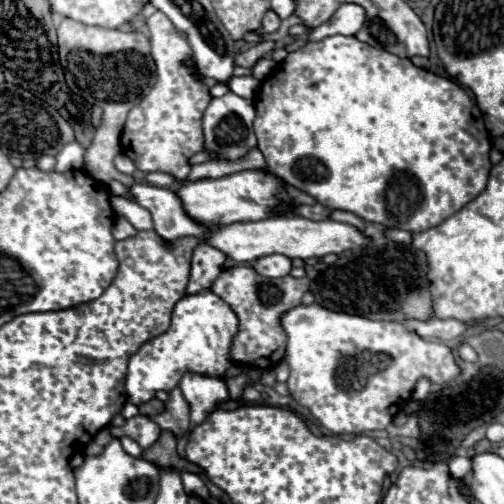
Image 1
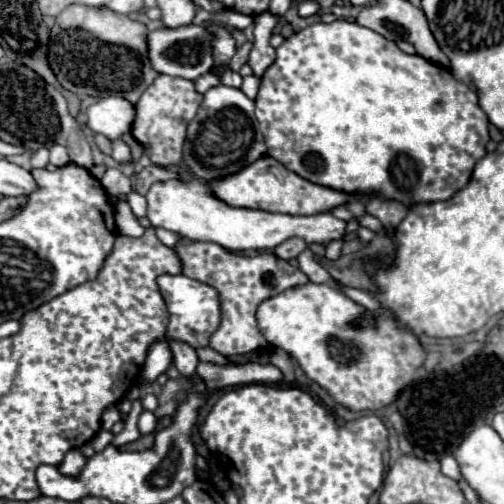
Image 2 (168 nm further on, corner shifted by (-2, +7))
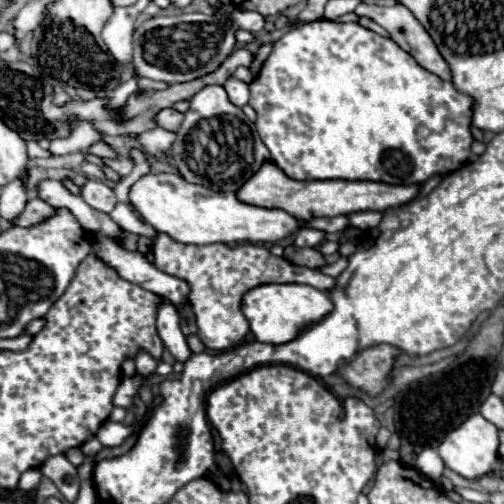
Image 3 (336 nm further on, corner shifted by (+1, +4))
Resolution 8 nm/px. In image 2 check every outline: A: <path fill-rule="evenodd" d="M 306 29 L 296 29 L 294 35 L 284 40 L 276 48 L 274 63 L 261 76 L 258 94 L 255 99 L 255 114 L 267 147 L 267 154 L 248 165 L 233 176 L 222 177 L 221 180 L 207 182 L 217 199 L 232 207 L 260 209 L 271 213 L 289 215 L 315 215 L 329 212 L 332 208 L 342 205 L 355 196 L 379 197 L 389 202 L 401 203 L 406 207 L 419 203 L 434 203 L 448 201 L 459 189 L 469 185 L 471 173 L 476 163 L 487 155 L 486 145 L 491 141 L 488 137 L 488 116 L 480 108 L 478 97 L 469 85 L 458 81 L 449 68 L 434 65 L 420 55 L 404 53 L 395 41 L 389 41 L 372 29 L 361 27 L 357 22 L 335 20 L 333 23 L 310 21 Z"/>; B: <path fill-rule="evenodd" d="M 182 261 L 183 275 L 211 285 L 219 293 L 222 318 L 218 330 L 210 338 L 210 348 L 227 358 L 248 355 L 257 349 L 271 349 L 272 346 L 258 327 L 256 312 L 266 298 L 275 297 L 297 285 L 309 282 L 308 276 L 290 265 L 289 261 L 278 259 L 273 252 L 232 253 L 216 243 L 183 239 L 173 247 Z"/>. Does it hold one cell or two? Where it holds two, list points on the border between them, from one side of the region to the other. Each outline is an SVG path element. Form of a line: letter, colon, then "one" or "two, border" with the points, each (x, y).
A: two, border (267, 153), (291, 171), (315, 184), (321, 184), (353, 196)
B: one

